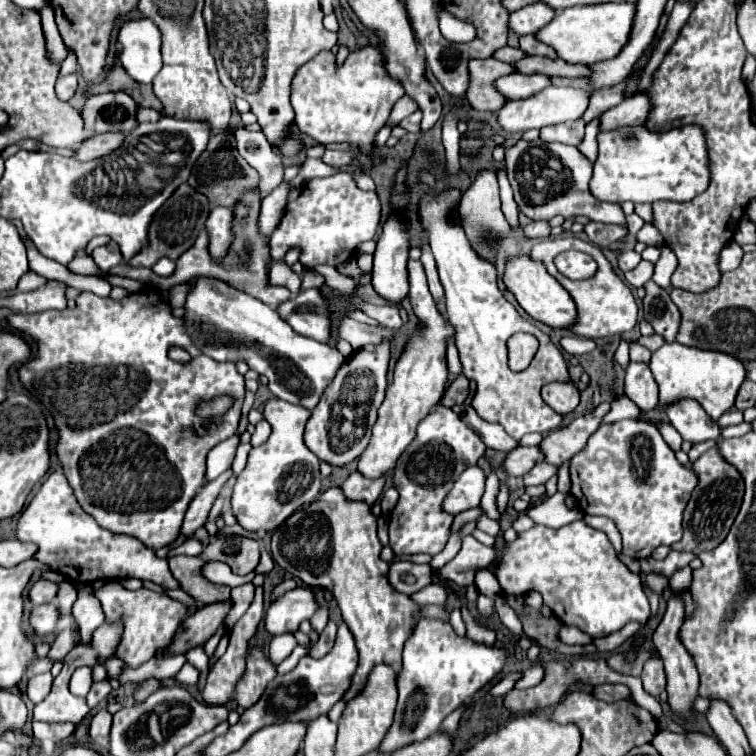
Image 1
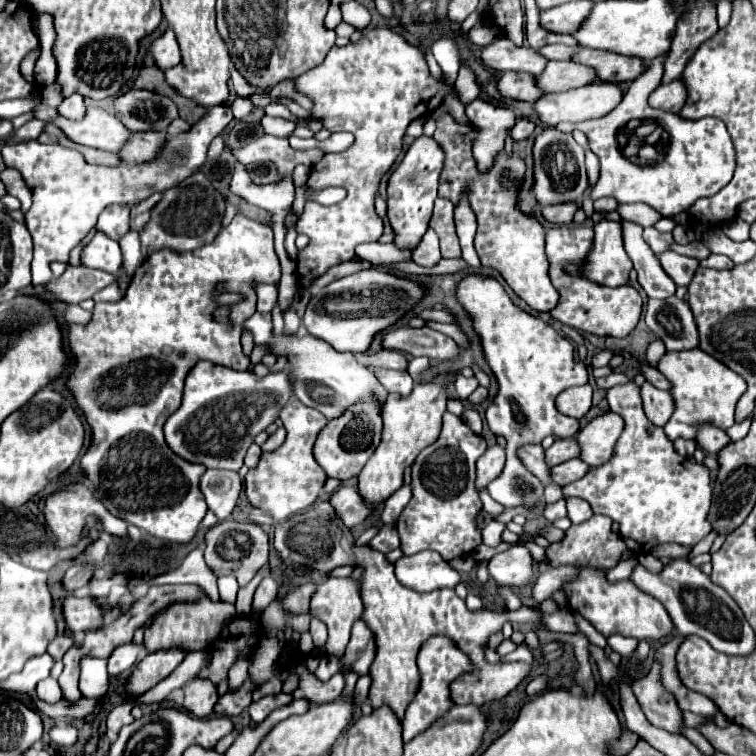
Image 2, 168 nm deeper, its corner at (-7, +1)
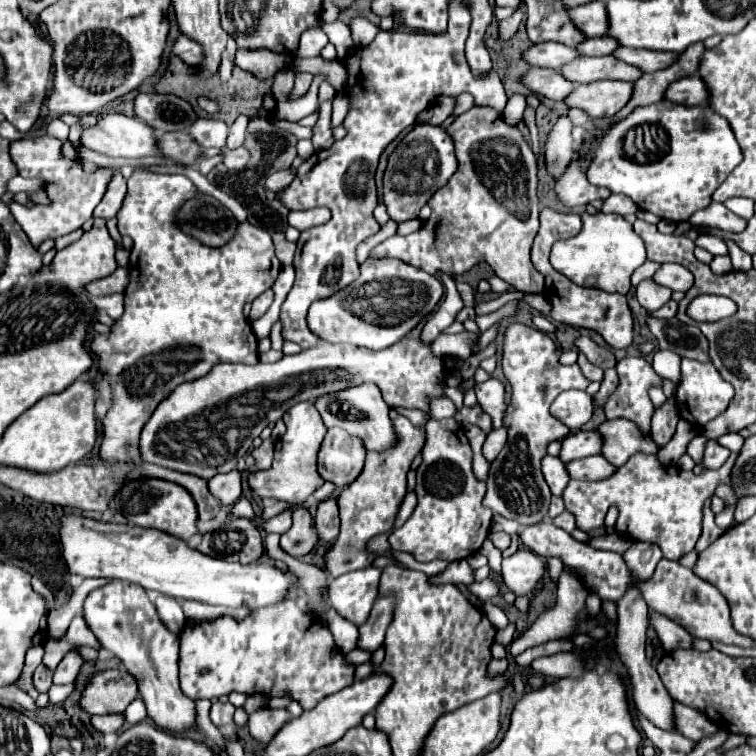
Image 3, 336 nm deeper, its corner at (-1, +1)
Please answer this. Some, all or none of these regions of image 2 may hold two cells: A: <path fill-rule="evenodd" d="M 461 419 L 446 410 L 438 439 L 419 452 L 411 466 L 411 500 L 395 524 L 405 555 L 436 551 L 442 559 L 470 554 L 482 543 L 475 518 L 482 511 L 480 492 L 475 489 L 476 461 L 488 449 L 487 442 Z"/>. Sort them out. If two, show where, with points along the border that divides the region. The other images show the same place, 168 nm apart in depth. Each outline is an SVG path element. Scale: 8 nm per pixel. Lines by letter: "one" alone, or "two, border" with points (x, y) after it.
A: one

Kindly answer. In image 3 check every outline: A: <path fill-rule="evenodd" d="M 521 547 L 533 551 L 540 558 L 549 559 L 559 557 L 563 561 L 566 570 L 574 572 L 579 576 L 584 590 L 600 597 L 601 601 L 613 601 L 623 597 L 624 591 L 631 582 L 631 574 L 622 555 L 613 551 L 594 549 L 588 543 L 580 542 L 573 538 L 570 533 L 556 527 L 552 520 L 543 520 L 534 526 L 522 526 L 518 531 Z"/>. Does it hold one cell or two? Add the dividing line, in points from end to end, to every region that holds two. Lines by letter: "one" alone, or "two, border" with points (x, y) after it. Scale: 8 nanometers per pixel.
A: one

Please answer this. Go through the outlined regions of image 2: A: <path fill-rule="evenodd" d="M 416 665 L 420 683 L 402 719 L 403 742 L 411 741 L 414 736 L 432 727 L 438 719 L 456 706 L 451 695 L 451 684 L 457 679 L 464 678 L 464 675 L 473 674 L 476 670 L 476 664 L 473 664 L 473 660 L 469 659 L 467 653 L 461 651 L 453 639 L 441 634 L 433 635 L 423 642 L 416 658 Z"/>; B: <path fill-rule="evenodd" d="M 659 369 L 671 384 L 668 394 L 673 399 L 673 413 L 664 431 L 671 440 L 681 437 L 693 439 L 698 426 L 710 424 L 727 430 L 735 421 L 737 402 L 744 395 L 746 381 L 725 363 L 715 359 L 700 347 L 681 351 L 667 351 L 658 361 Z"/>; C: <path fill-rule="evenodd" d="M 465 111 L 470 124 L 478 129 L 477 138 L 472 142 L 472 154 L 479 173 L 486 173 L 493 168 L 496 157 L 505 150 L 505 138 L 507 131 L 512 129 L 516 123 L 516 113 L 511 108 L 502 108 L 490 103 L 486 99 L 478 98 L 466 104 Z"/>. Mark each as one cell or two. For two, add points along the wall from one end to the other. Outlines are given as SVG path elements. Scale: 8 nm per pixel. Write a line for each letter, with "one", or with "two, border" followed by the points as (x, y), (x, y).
A: one
B: one
C: one

